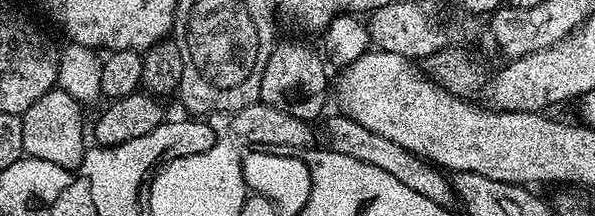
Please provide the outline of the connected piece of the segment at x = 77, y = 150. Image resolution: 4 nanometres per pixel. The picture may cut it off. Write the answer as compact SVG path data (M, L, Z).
M54 88L39 96L31 108L27 108L21 115L23 124L23 148L30 158L47 160L51 164L59 164L63 168L72 170L85 158L87 149L87 122L81 115L82 103L77 102L67 92Z

